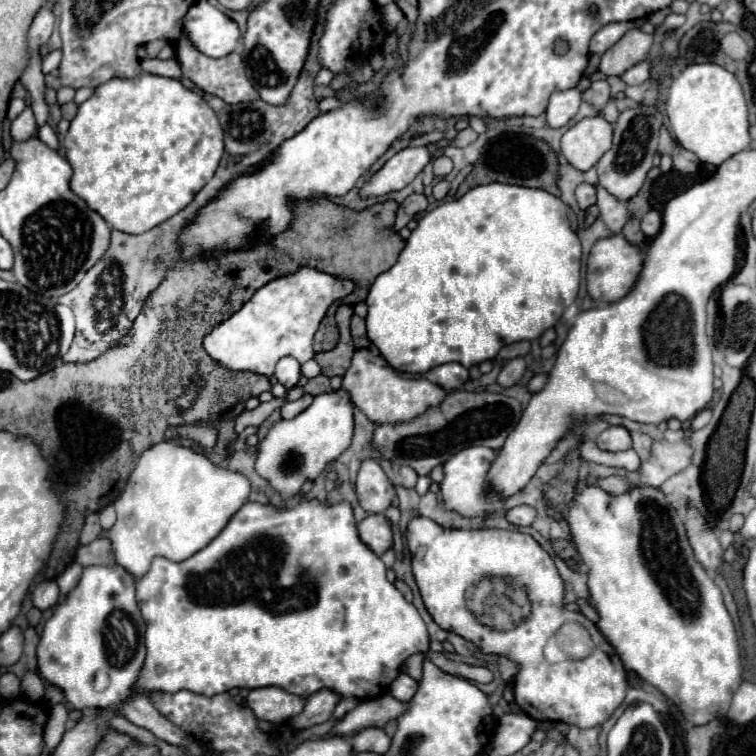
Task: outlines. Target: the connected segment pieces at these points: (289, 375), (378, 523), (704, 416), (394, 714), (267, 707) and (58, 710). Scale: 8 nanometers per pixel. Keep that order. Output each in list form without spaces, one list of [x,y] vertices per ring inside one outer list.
[[[283,357],[279,363],[277,363],[277,369],[275,369],[275,377],[281,385],[285,385],[287,389],[295,387],[301,379],[301,365],[297,359],[291,359],[291,357]]]
[[[367,515],[359,525],[359,539],[375,553],[383,555],[393,545],[393,533],[385,515]]]
[[[703,409],[701,413],[697,413],[697,415],[693,417],[693,421],[691,421],[691,431],[703,429],[703,427],[709,423],[709,419],[711,419],[711,409]]]
[[[383,695],[377,699],[361,701],[343,719],[339,719],[325,737],[333,737],[333,735],[347,737],[347,735],[355,735],[367,727],[385,727],[389,721],[399,719],[399,715],[403,715],[403,711],[407,711],[407,703],[395,699],[393,695]]]
[[[261,687],[247,695],[247,707],[255,713],[257,719],[281,725],[297,717],[303,711],[305,701],[279,687]]]
[[[59,703],[59,705],[55,705],[55,707],[51,707],[51,715],[49,715],[49,721],[47,721],[47,727],[45,727],[45,745],[53,751],[57,745],[59,745],[59,741],[61,741],[61,737],[63,737],[63,733],[65,733],[65,729],[67,729],[67,707],[63,705],[63,703]]]

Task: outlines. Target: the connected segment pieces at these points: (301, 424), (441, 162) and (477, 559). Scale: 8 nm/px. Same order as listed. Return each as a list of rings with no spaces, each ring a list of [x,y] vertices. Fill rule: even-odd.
[[[339,391],[321,393],[311,407],[293,419],[277,421],[257,445],[255,471],[281,495],[283,501],[295,497],[305,481],[317,479],[349,445],[353,437],[353,403],[349,395]]]
[[[439,155],[439,157],[433,159],[433,173],[435,173],[437,177],[445,177],[447,173],[451,173],[451,169],[453,169],[453,161],[451,161],[449,157]]]
[[[413,517],[407,525],[407,549],[413,559],[413,577],[415,583],[421,591],[423,603],[433,617],[433,621],[445,629],[453,631],[467,641],[473,641],[481,651],[485,653],[499,653],[507,655],[519,665],[519,673],[515,675],[515,701],[517,705],[535,721],[563,721],[567,725],[577,725],[577,727],[595,727],[601,725],[605,719],[613,715],[613,711],[623,703],[625,699],[625,685],[627,685],[627,671],[617,655],[617,651],[603,639],[599,629],[587,621],[581,613],[571,613],[563,609],[563,579],[559,577],[553,559],[541,549],[541,545],[525,533],[519,531],[501,531],[501,529],[445,529],[437,525],[435,521],[427,517]],[[481,579],[501,579],[501,581],[515,581],[519,589],[527,593],[527,599],[531,603],[531,613],[519,621],[509,631],[497,631],[487,625],[483,625],[473,611],[467,607],[465,601],[465,591],[479,583]],[[565,621],[577,621],[581,623],[589,633],[595,643],[595,651],[585,657],[585,659],[571,659],[559,645],[557,633],[559,627]]]

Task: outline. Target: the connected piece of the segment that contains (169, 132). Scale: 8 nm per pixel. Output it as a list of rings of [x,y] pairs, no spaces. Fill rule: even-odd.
[[[141,73],[135,79],[111,79],[103,85],[99,85],[95,89],[95,93],[85,103],[79,105],[79,111],[77,111],[75,119],[71,121],[71,127],[65,135],[65,149],[67,149],[67,161],[73,167],[71,189],[75,191],[75,195],[79,195],[93,211],[97,211],[107,221],[107,225],[111,229],[117,229],[117,231],[123,231],[123,233],[129,233],[129,235],[139,235],[139,233],[145,233],[145,231],[157,227],[159,223],[167,221],[177,211],[187,207],[191,203],[191,199],[195,197],[195,193],[201,191],[211,181],[211,177],[213,177],[213,173],[219,165],[219,159],[223,155],[223,129],[219,125],[215,111],[205,103],[205,99],[199,97],[197,93],[185,89],[181,85],[181,81],[151,75],[151,73]]]

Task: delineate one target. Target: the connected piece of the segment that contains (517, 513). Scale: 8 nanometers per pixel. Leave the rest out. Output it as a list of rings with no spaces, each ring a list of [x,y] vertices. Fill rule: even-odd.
[[[519,505],[519,507],[509,509],[505,517],[507,517],[507,521],[511,521],[517,527],[529,527],[529,525],[533,525],[533,521],[537,517],[537,509],[529,507],[529,505]]]

